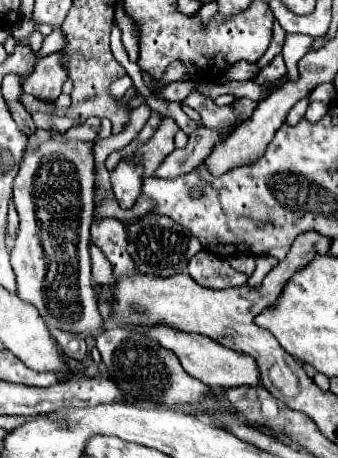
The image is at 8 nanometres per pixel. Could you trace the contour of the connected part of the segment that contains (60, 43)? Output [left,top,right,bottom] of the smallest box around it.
[35,32,65,60]

